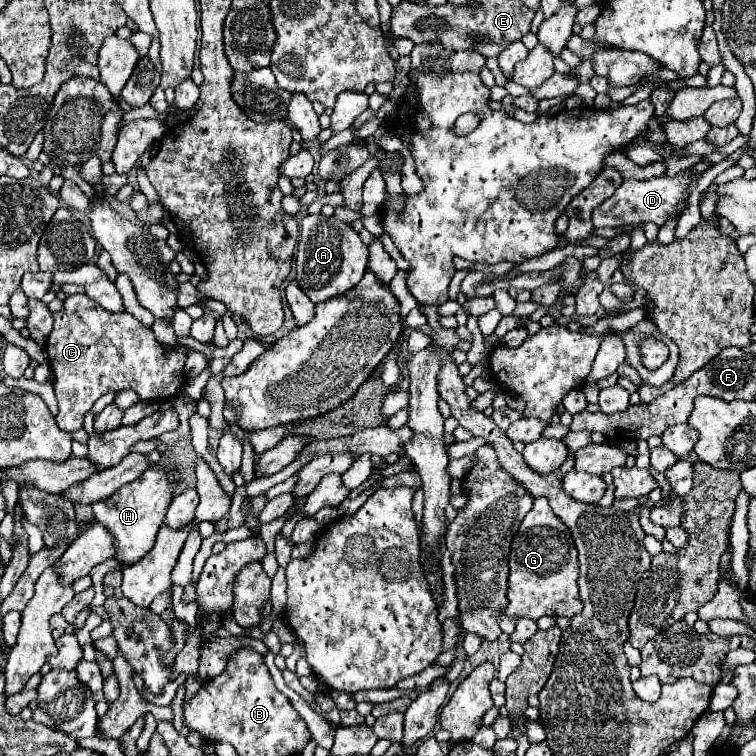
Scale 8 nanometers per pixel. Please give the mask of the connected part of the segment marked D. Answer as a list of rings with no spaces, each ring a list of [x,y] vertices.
[[[681,172],[675,178],[659,176],[649,180],[625,180],[611,198],[607,198],[601,206],[593,210],[593,226],[623,226],[623,224],[639,224],[639,222],[653,222],[657,226],[663,226],[667,216],[673,212],[681,212],[685,208],[685,196],[687,196],[687,184],[691,176],[689,172]]]

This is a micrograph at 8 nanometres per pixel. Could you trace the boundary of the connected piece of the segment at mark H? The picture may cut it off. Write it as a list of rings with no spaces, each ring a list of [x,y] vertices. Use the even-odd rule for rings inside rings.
[[[151,466],[151,468],[147,468],[147,472],[143,472],[143,476],[139,476],[131,484],[125,484],[123,488],[119,488],[119,492],[115,492],[107,500],[99,500],[91,506],[95,520],[103,528],[107,528],[107,532],[113,536],[113,544],[115,544],[113,560],[117,560],[123,566],[131,566],[153,548],[157,530],[163,524],[165,512],[173,498],[175,482],[179,478],[181,476],[173,468]]]

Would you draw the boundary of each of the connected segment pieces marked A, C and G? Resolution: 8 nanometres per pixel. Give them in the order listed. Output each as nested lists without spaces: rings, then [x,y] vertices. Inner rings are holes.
[[[305,216],[301,220],[301,236],[297,244],[295,260],[297,284],[315,302],[325,302],[329,298],[341,296],[359,284],[367,272],[367,246],[361,242],[359,234],[351,230],[349,224],[335,220],[333,216]]]
[[[73,294],[65,298],[63,310],[53,312],[53,320],[53,330],[47,338],[47,354],[55,372],[53,386],[59,402],[55,420],[61,430],[79,430],[95,400],[107,392],[133,388],[141,400],[163,402],[181,390],[187,346],[163,348],[155,340],[153,330],[129,312],[113,314],[85,294]]]
[[[537,498],[521,522],[509,556],[509,590],[507,614],[501,618],[501,630],[513,634],[517,618],[539,620],[541,616],[575,616],[583,602],[577,592],[577,548],[567,526],[553,514],[547,498]]]

